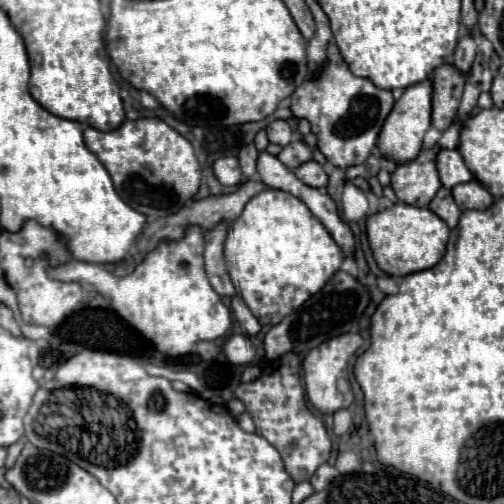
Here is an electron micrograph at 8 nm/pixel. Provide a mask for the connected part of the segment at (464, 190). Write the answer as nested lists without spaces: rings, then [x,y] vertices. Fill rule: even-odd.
[[[476,179],[468,181],[468,183],[460,183],[452,189],[452,195],[454,195],[454,201],[456,205],[462,209],[462,211],[468,211],[468,209],[488,209],[492,205],[492,195],[486,191],[486,187],[482,183],[478,183]]]

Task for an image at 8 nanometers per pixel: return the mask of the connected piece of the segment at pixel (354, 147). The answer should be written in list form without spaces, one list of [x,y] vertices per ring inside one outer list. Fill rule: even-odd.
[[[336,43],[328,47],[328,67],[316,77],[304,81],[292,95],[292,113],[296,119],[308,119],[312,133],[318,137],[318,149],[336,167],[360,165],[376,149],[376,139],[384,119],[392,111],[394,97],[386,89],[378,89],[370,79],[354,77],[342,59]]]

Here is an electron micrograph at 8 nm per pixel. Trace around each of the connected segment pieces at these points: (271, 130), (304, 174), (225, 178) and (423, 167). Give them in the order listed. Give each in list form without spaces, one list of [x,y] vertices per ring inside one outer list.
[[[282,119],[272,121],[272,123],[266,127],[266,133],[268,133],[268,139],[270,139],[272,143],[280,145],[280,147],[288,145],[290,139],[292,139],[292,129],[290,129],[290,125],[288,125],[286,121],[282,121]]]
[[[308,161],[308,163],[300,165],[300,167],[294,171],[294,175],[296,175],[300,181],[304,181],[306,185],[310,185],[310,187],[326,187],[326,185],[328,185],[328,175],[324,173],[322,165],[316,163],[316,161]]]
[[[222,157],[214,161],[214,175],[222,185],[238,185],[242,179],[236,157]]]
[[[440,145],[422,149],[414,161],[396,167],[392,173],[392,189],[400,201],[416,207],[428,207],[436,191],[442,187],[434,161],[438,151]]]

